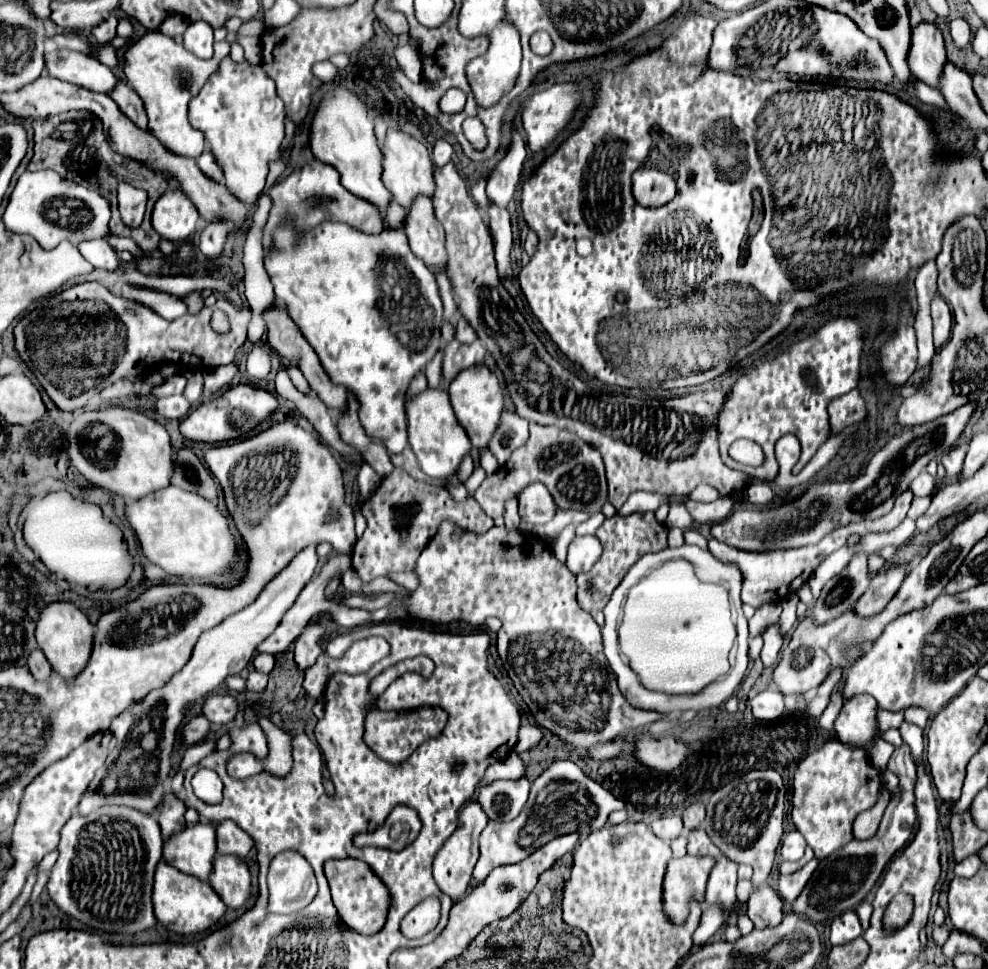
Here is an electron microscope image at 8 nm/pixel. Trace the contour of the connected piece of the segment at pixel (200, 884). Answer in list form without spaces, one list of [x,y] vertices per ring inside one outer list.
[[[164,859],[156,865],[152,905],[154,905],[154,915],[156,915],[158,923],[180,935],[202,933],[226,913],[226,905],[216,895],[216,891],[208,885],[208,881],[192,879],[192,875],[184,875],[182,871],[168,867],[168,863],[164,863]]]

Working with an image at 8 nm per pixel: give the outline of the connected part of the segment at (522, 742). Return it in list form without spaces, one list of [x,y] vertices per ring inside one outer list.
[[[522,725],[520,733],[518,733],[518,743],[516,743],[514,751],[520,755],[524,751],[530,751],[540,741],[542,741],[542,729],[538,725]]]

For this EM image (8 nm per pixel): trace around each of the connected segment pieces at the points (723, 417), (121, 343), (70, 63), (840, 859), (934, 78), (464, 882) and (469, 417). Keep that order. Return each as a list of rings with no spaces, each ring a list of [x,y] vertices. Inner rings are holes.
[[[830,321],[814,337],[792,345],[788,351],[772,361],[745,372],[732,385],[730,399],[718,415],[718,439],[722,461],[736,471],[744,471],[760,481],[774,481],[778,475],[778,461],[774,457],[774,443],[786,435],[794,433],[800,439],[802,455],[794,465],[792,473],[798,475],[800,469],[812,459],[822,441],[828,439],[828,403],[844,391],[852,391],[858,379],[858,349],[862,349],[864,327],[856,321]],[[808,377],[816,379],[816,385],[808,385]],[[734,439],[750,439],[758,443],[764,451],[764,463],[760,467],[744,467],[728,455],[728,447]]]
[[[84,283],[40,303],[32,313],[28,313],[24,319],[20,319],[14,325],[14,335],[16,335],[16,351],[30,367],[34,377],[40,381],[44,391],[50,395],[50,399],[62,411],[74,411],[86,405],[92,393],[100,393],[104,387],[112,385],[114,381],[124,379],[128,375],[142,375],[150,371],[152,363],[158,359],[164,363],[172,361],[172,363],[190,365],[198,369],[232,363],[238,348],[246,341],[248,321],[250,321],[250,309],[236,309],[226,299],[218,299],[214,307],[204,307],[198,315],[184,315],[180,319],[166,321],[138,303],[116,297],[100,283]],[[216,309],[226,311],[230,317],[232,329],[226,335],[216,335],[210,329],[210,315]]]
[[[56,49],[44,55],[44,63],[46,63],[48,75],[52,75],[54,79],[76,83],[78,87],[84,87],[88,91],[110,93],[116,85],[114,73],[90,55],[80,55],[68,49],[64,51]]]
[[[904,745],[892,753],[888,769],[900,779],[902,793],[890,797],[890,803],[884,811],[884,817],[880,821],[876,835],[872,835],[870,839],[864,839],[864,841],[852,839],[852,843],[844,845],[840,851],[834,851],[824,861],[820,861],[812,879],[808,881],[808,885],[804,887],[804,891],[792,905],[792,909],[798,915],[802,915],[810,921],[826,921],[826,919],[834,919],[842,911],[856,909],[866,899],[866,895],[870,893],[874,883],[880,879],[880,875],[884,873],[890,859],[898,851],[902,851],[908,845],[908,841],[912,839],[912,831],[916,825],[916,805],[914,805],[916,777],[914,777],[914,763],[912,763],[910,755],[904,755]]]
[[[926,21],[912,27],[912,47],[908,49],[908,65],[912,75],[930,87],[936,87],[944,61],[946,49],[940,29]]]
[[[476,799],[471,800],[462,809],[462,813],[458,817],[456,831],[446,839],[444,847],[436,853],[436,859],[432,863],[432,875],[434,875],[434,881],[436,881],[438,889],[442,893],[446,893],[450,899],[460,899],[470,885],[472,869],[478,861],[478,837],[480,837],[480,833],[484,831],[486,825],[488,825],[488,817],[484,815],[480,803]]]
[[[486,365],[468,367],[468,369],[460,371],[460,375],[456,375],[456,379],[452,379],[452,383],[448,385],[448,397],[450,397],[458,423],[466,429],[466,435],[468,435],[472,447],[484,449],[498,425],[500,413],[504,411],[504,397],[502,397],[498,379],[486,369]]]

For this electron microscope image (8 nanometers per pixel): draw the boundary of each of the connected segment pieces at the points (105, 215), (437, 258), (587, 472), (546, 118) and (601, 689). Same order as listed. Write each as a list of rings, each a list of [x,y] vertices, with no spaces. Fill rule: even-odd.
[[[24,171],[10,195],[8,207],[4,211],[4,225],[8,231],[18,235],[32,235],[40,241],[40,247],[52,249],[64,239],[72,239],[76,229],[92,223],[92,239],[108,239],[112,235],[110,223],[110,203],[96,191],[72,179],[64,179],[60,173],[46,171]]]
[[[416,195],[412,207],[406,209],[402,229],[408,237],[410,249],[420,257],[430,269],[444,269],[444,229],[434,215],[432,199],[426,195]]]
[[[530,423],[530,437],[526,445],[518,447],[506,461],[506,465],[500,467],[494,475],[486,477],[474,493],[474,497],[488,517],[498,519],[504,515],[504,501],[508,497],[516,497],[520,489],[534,481],[540,481],[548,487],[550,495],[554,497],[560,509],[598,513],[608,497],[604,463],[600,453],[570,431],[558,427],[544,427],[538,423]]]
[[[562,83],[540,91],[522,103],[522,123],[528,147],[534,153],[542,151],[564,131],[578,99],[578,87],[572,83]]]
[[[444,521],[424,547],[414,571],[418,575],[418,587],[400,599],[408,617],[440,625],[454,621],[482,625],[486,617],[498,617],[502,621],[498,633],[498,655],[514,681],[514,687],[534,713],[538,725],[550,729],[572,747],[592,747],[624,731],[644,729],[664,717],[656,711],[636,709],[624,699],[602,653],[600,627],[594,617],[578,605],[576,577],[556,559],[552,547],[542,539],[522,531],[506,535],[496,527],[486,533],[470,533],[452,521]]]

